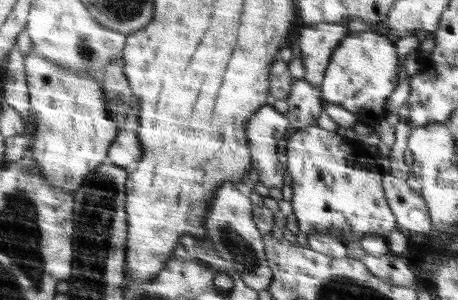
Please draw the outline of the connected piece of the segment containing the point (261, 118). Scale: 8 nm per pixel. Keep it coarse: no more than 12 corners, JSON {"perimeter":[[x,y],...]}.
{"perimeter":[[264,105],[247,123],[252,167],[268,188],[283,187],[277,141],[287,118]]}

